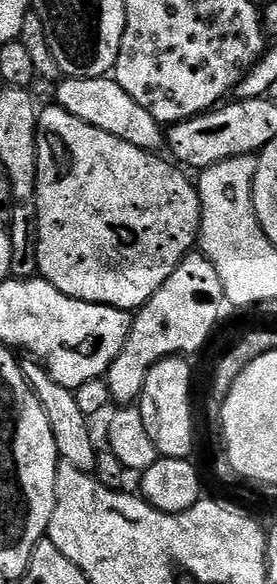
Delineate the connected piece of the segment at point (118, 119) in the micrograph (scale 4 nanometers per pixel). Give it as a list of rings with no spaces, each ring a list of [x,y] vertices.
[[[112,76],[95,79],[65,77],[56,89],[56,104],[75,115],[75,119],[83,119],[83,123],[91,123],[91,127],[99,127],[99,131],[107,131],[107,135],[115,135],[115,139],[123,139],[140,149],[161,151],[166,148],[167,133],[162,122],[157,121],[151,111],[139,107],[139,103],[135,103]]]

